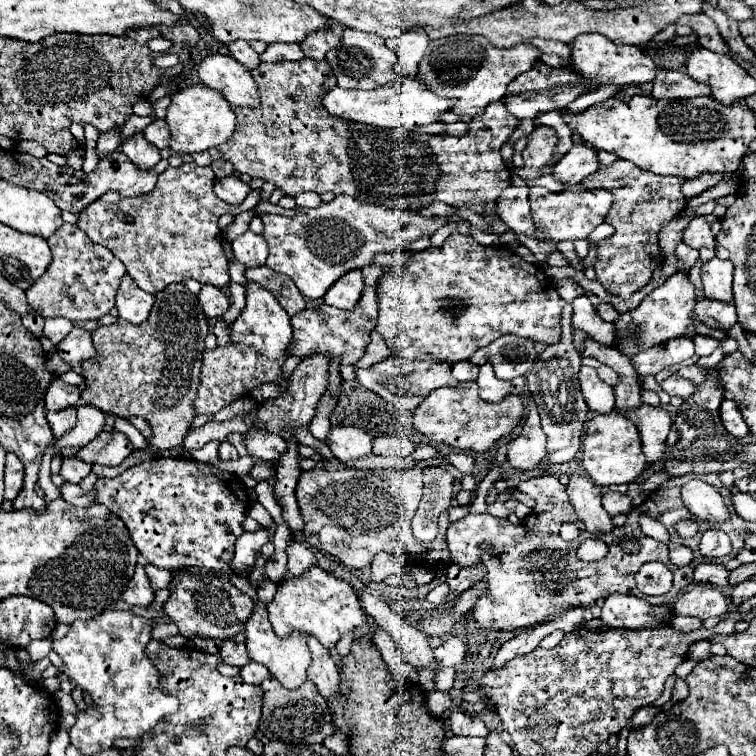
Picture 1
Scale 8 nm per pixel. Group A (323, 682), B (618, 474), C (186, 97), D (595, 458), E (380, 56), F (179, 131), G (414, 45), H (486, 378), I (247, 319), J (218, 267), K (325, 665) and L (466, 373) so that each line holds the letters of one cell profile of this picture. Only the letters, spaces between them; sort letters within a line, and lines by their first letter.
A K
B D
C F
E
G
H
I
J
L

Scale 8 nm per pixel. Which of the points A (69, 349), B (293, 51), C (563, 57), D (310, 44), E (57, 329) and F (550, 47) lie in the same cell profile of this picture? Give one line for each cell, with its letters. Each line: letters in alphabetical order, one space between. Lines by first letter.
A
B
C F
D
E

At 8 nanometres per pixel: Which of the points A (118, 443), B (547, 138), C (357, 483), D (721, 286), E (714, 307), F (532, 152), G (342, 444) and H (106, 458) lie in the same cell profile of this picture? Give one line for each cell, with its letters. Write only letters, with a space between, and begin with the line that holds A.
A H
B F
C
D
E
G

